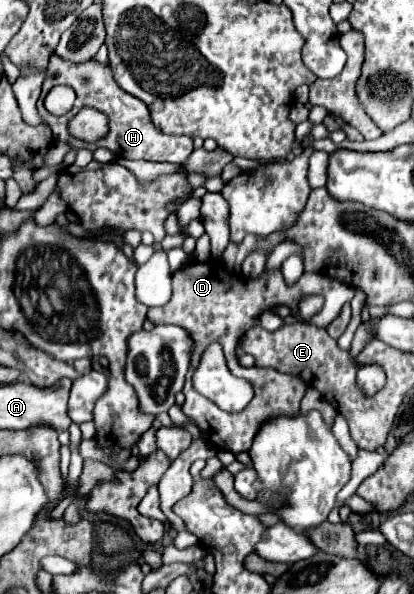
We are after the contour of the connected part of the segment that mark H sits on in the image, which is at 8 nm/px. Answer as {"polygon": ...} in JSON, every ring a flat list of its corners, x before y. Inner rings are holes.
{"polygon":[[56,54,50,58,50,64,48,64,48,70,46,70,46,78,44,78,44,84,42,84,42,94,40,94,40,100,38,100,38,112,40,116,48,122,52,134,54,134,54,140,56,142,66,142,70,144,70,150,68,154,64,156,64,166,72,166,74,160,76,160,76,152,80,148,88,148,90,152,96,150,96,148,108,148,114,156,118,158,128,158,128,160,154,160,154,162,176,162,176,164,184,164,188,160,188,156,192,154,192,138,188,136,168,136,168,134,162,134,158,132,154,126,152,126,152,120,150,120,150,112,148,108,144,106,142,100,136,100,134,96,130,96,128,92,124,92,116,82,114,82,114,76,112,76,112,70,108,68,108,64,98,64,96,60,88,60,84,64,70,64,62,58,58,58],[58,84,64,84,64,86,70,86,74,88,76,92,76,102,72,106,72,110,64,116,54,116,50,114,46,108,44,108,44,98,46,94,58,86],[82,106,92,106,100,112,104,112,108,118,110,118,110,136,106,136,104,140,100,142,94,142,94,144,88,144,88,142,80,142,80,140,70,140,70,134,68,134,68,120,82,108]]}

